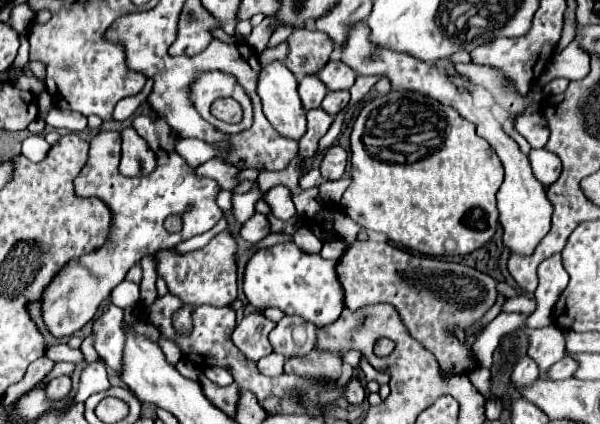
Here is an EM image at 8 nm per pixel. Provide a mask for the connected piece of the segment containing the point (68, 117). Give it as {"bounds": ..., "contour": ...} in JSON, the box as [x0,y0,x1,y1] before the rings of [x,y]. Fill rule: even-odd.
{"bounds":[47,108,87,132],"contour":[[[53,108],[47,116],[47,124],[55,128],[67,128],[71,132],[81,132],[87,128],[87,118],[83,114],[75,114],[71,110]]]}

